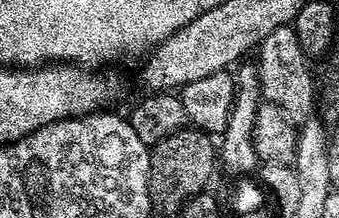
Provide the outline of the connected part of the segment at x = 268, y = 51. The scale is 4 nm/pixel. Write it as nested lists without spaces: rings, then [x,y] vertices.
[[[292,24],[279,27],[257,47],[259,61],[259,92],[262,100],[277,103],[285,115],[296,123],[302,123],[312,116],[317,105],[317,77],[311,74],[308,54],[300,42],[299,33]]]

